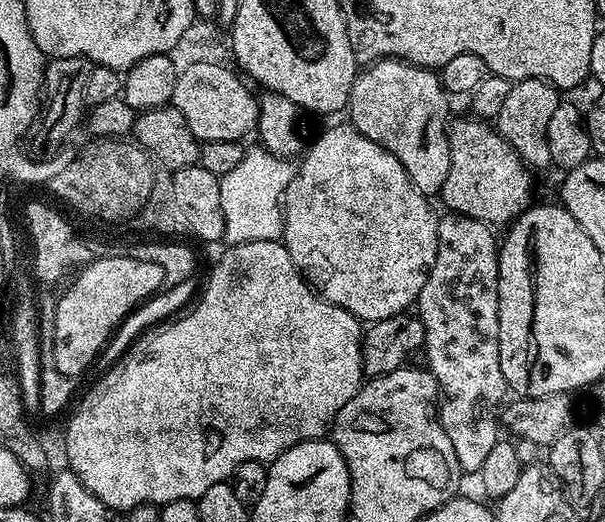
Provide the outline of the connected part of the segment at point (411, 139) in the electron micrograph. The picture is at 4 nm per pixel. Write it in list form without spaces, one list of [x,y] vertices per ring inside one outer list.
[[[397,58],[376,60],[363,68],[366,69],[359,76],[357,73],[353,77],[350,86],[349,123],[353,124],[356,130],[360,130],[360,134],[372,138],[372,142],[384,146],[384,150],[388,150],[388,154],[392,154],[392,158],[396,158],[396,162],[404,166],[408,178],[423,196],[437,197],[444,186],[444,178],[448,178],[448,166],[450,165],[450,137],[448,119],[446,120],[450,108],[446,105],[448,93],[442,87],[439,73]]]

